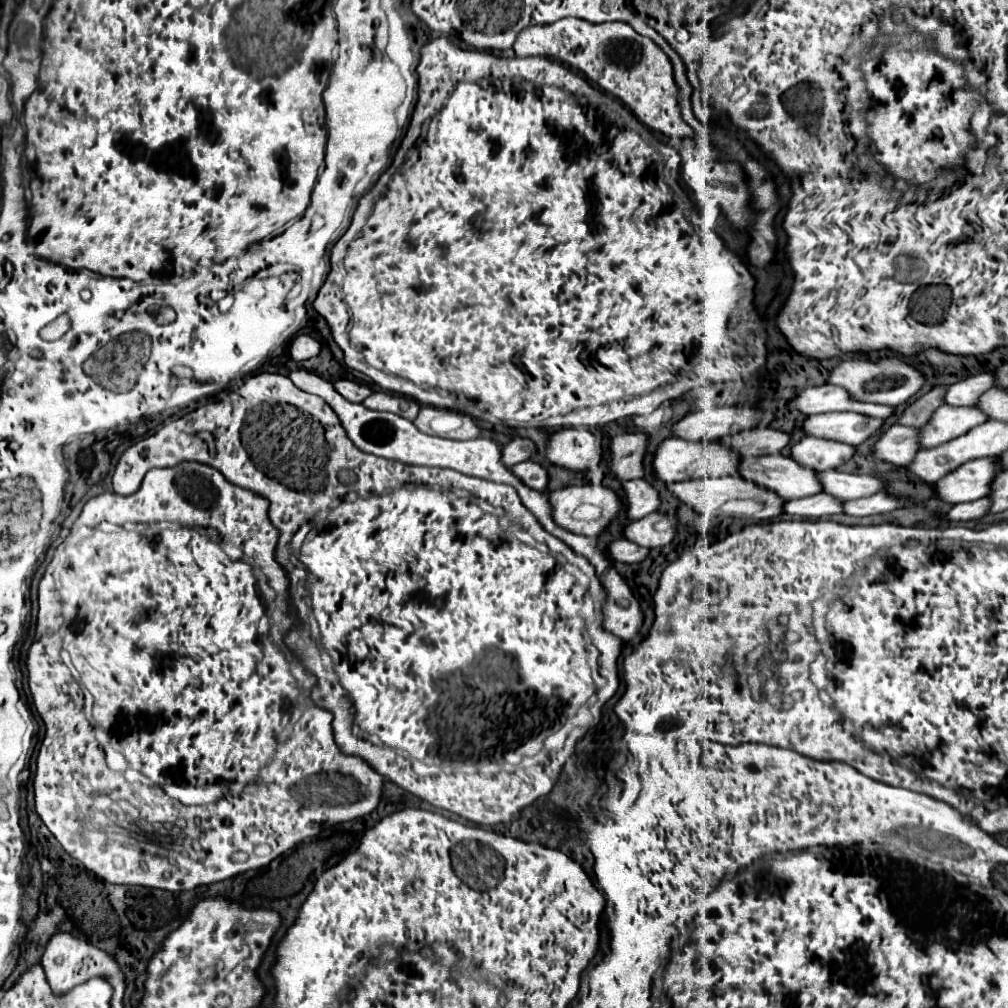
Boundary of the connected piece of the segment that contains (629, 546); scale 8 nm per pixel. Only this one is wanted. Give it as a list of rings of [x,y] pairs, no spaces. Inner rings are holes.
[[[616,539],[616,541],[610,543],[608,553],[610,553],[612,559],[622,561],[622,563],[642,563],[648,557],[650,549],[634,545],[628,539]]]

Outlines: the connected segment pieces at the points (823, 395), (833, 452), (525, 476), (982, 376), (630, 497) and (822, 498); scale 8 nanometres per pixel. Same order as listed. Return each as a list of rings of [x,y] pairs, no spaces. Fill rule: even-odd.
[[[820,385],[802,391],[796,399],[790,401],[790,411],[804,413],[804,415],[816,415],[816,413],[828,413],[828,411],[854,411],[868,417],[890,417],[896,407],[878,405],[878,403],[860,403],[858,399],[852,399],[844,387],[836,385]]]
[[[804,437],[802,441],[792,445],[792,459],[806,467],[814,467],[818,471],[828,471],[844,465],[856,453],[854,445],[818,439],[818,437]]]
[[[524,461],[524,463],[518,463],[514,467],[510,467],[514,475],[518,475],[528,487],[536,489],[536,491],[548,491],[548,471],[534,463],[534,461]]]
[[[982,371],[976,375],[970,375],[954,385],[950,385],[946,393],[948,405],[976,405],[976,399],[988,389],[996,387],[996,371]]]
[[[634,479],[624,483],[626,491],[626,509],[632,521],[646,517],[652,511],[660,509],[660,495],[646,479]]]
[[[818,493],[812,497],[802,497],[802,499],[792,499],[784,505],[786,513],[796,515],[796,517],[828,517],[836,513],[844,513],[844,499],[830,499],[830,495]]]

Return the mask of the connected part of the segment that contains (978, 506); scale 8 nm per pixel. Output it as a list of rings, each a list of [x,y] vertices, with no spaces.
[[[978,499],[978,501],[970,501],[970,503],[958,503],[952,507],[952,511],[948,513],[948,519],[952,521],[972,521],[972,519],[982,519],[990,513],[990,499]]]

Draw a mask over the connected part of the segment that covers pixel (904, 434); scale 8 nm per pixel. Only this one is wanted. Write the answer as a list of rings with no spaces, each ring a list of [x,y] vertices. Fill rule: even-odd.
[[[892,425],[876,443],[876,457],[892,465],[906,465],[920,451],[920,429]]]

